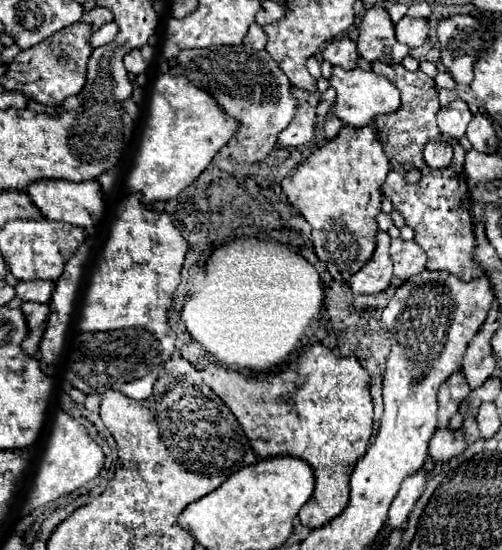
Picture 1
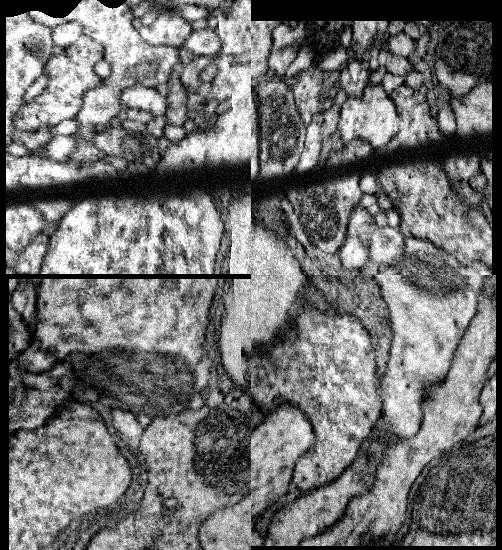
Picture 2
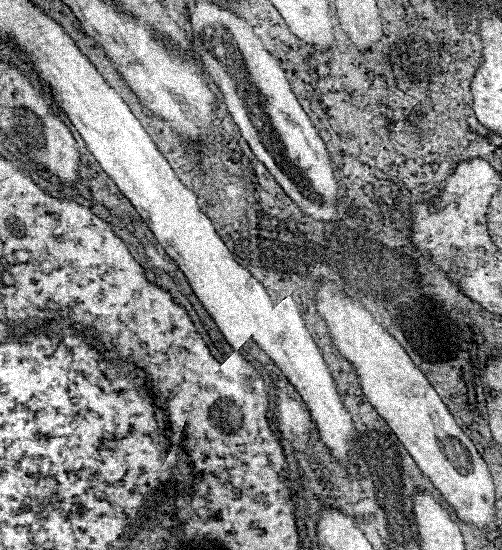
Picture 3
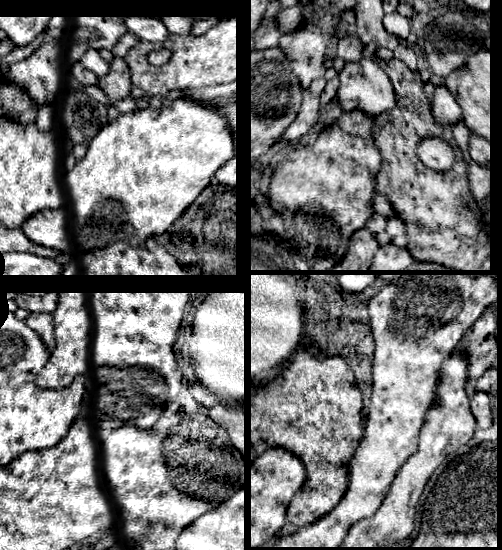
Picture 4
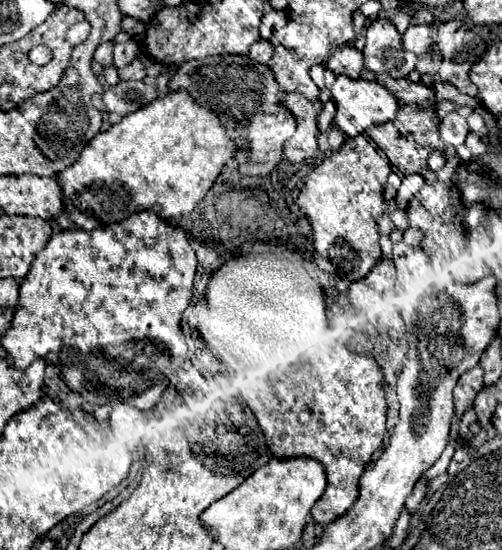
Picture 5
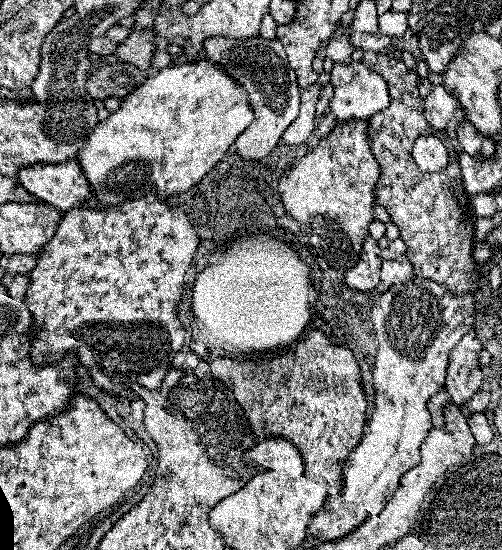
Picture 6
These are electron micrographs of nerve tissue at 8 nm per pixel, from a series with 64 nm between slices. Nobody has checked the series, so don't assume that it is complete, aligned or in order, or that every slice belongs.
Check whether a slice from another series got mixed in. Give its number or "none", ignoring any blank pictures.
3

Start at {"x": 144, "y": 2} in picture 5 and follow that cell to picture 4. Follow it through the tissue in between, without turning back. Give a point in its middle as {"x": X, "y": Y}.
{"x": 150, "y": 29}

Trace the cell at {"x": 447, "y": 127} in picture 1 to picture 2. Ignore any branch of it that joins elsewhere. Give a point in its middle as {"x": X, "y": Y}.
{"x": 447, "y": 122}

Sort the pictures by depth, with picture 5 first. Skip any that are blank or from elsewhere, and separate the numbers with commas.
5, 1, 6, 4, 2

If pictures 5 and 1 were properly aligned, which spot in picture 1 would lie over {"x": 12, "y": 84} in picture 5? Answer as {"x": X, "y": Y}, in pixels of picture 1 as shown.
{"x": 38, "y": 86}

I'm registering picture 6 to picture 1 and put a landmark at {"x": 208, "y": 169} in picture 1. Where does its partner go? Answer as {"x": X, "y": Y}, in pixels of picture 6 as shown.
{"x": 215, "y": 165}

